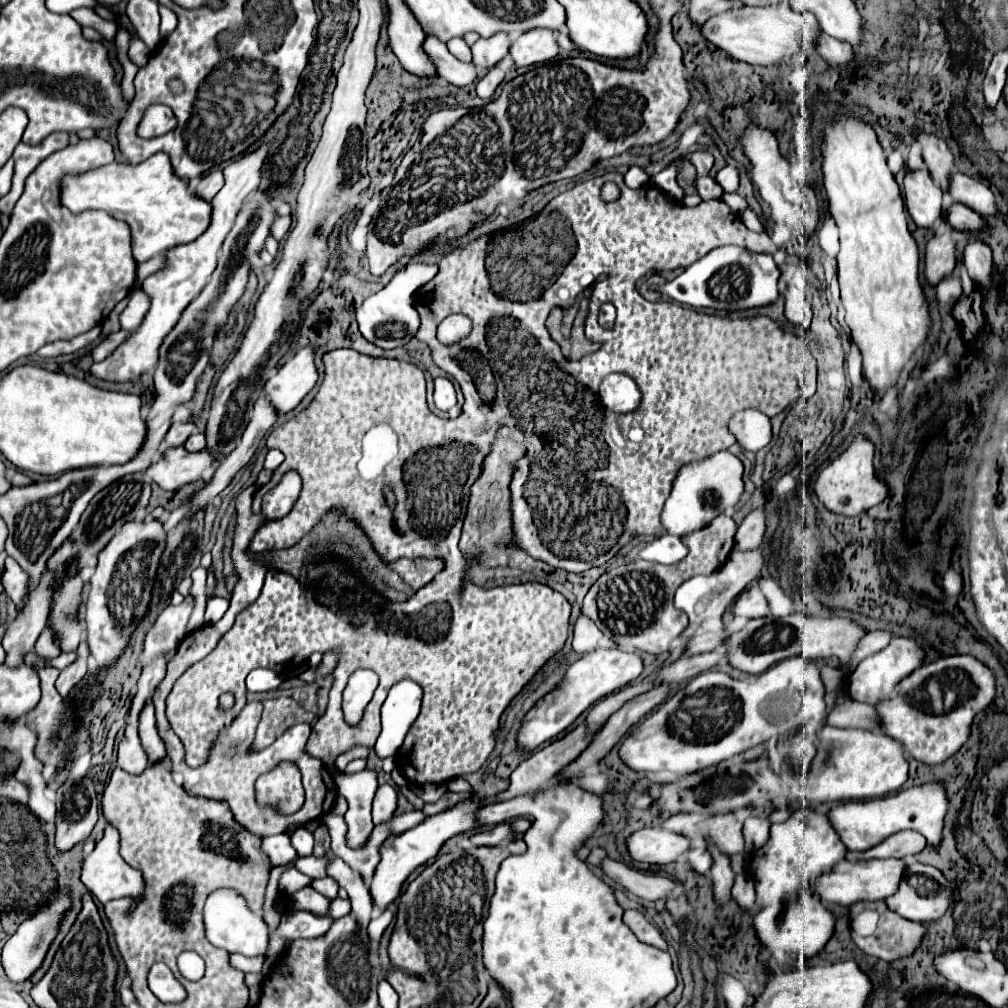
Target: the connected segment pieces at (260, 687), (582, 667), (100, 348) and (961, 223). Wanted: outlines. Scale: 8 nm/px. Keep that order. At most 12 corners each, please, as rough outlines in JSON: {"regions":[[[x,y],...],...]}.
{"regions":[[[253,669],[247,675],[249,691],[271,691],[283,677],[271,669]],[[595,649],[571,663],[517,731],[529,753],[601,697],[635,681],[639,653]],[[117,331],[101,339],[93,349],[93,361],[111,355],[129,331]],[[961,203],[945,207],[941,217],[953,229],[979,231],[985,219]]]}

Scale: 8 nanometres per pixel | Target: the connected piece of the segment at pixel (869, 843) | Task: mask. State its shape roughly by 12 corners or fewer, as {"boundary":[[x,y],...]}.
{"boundary":[[925,783],[827,813],[849,851],[901,830],[941,841],[947,795]]}

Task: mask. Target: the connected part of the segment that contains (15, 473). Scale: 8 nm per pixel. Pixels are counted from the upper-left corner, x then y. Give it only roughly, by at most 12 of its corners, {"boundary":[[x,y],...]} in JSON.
{"boundary":[[7,469],[6,479],[14,486],[34,483],[24,472]]}

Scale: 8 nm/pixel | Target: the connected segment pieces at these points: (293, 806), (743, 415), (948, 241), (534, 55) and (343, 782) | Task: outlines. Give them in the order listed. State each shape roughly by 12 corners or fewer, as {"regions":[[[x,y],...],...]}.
{"regions":[[[279,763],[255,783],[259,805],[281,815],[305,801],[295,763]],[[757,409],[727,421],[741,449],[757,453],[771,441],[771,423]],[[939,221],[925,245],[923,275],[937,285],[955,267],[951,227]],[[529,29],[511,43],[511,59],[527,67],[559,53],[555,33]],[[377,773],[334,778],[338,795],[349,803],[345,813],[347,845],[359,849],[375,827],[371,801]]]}

